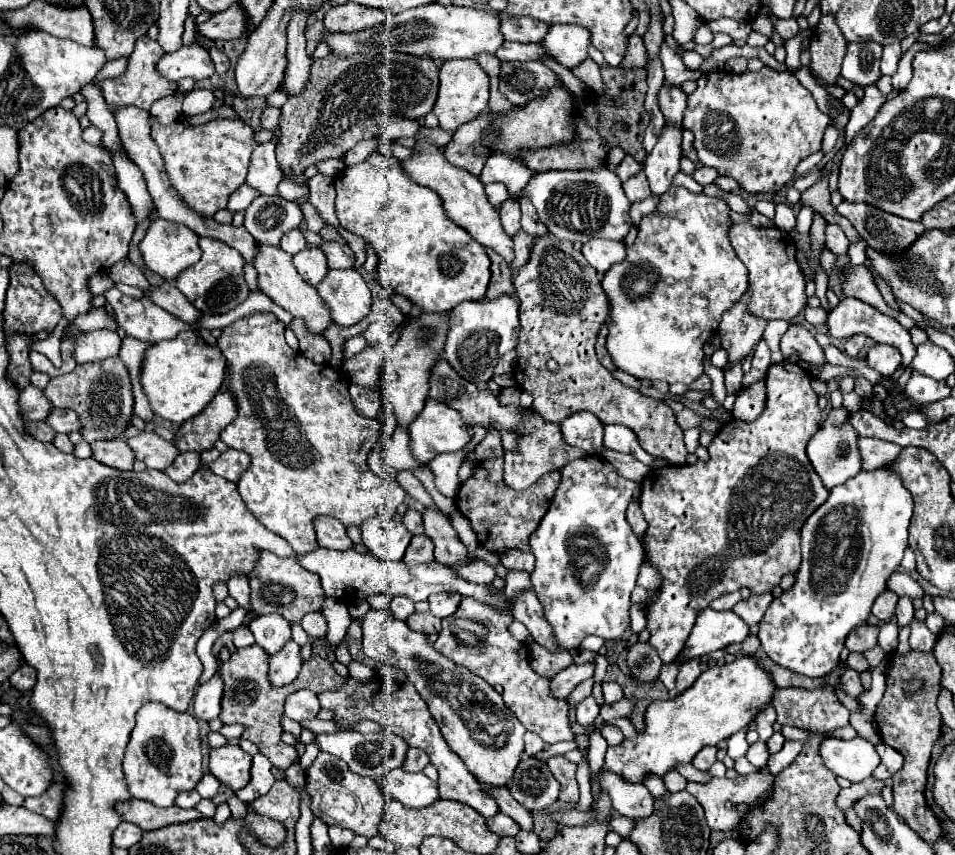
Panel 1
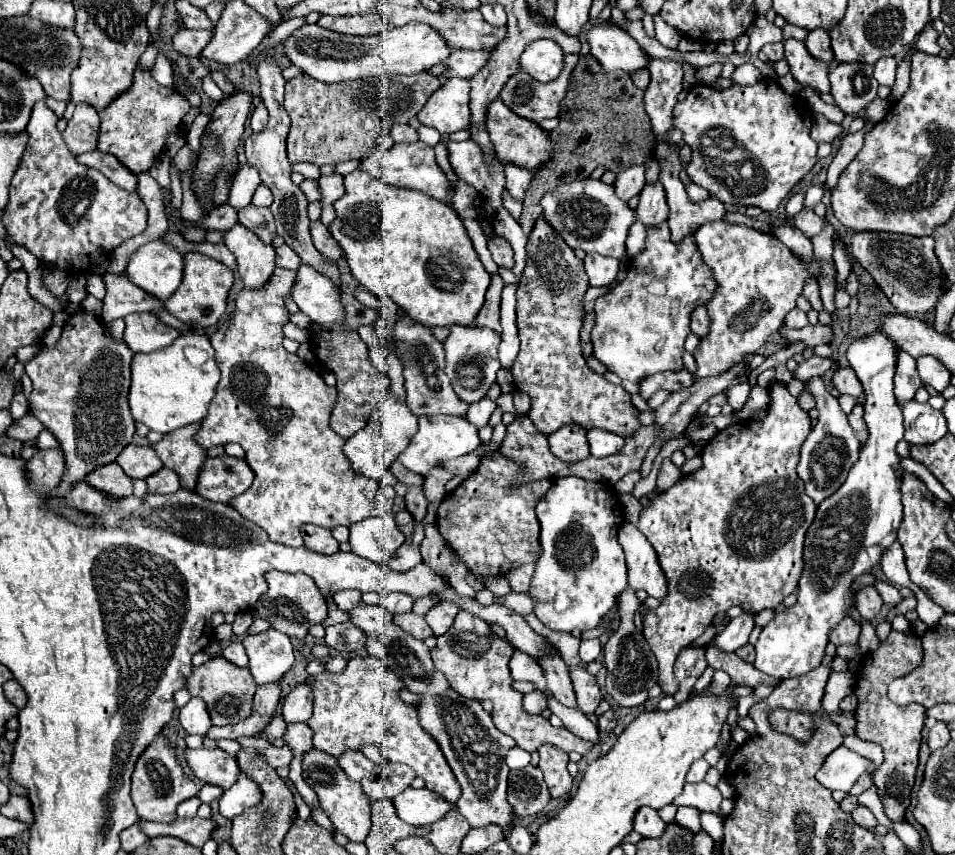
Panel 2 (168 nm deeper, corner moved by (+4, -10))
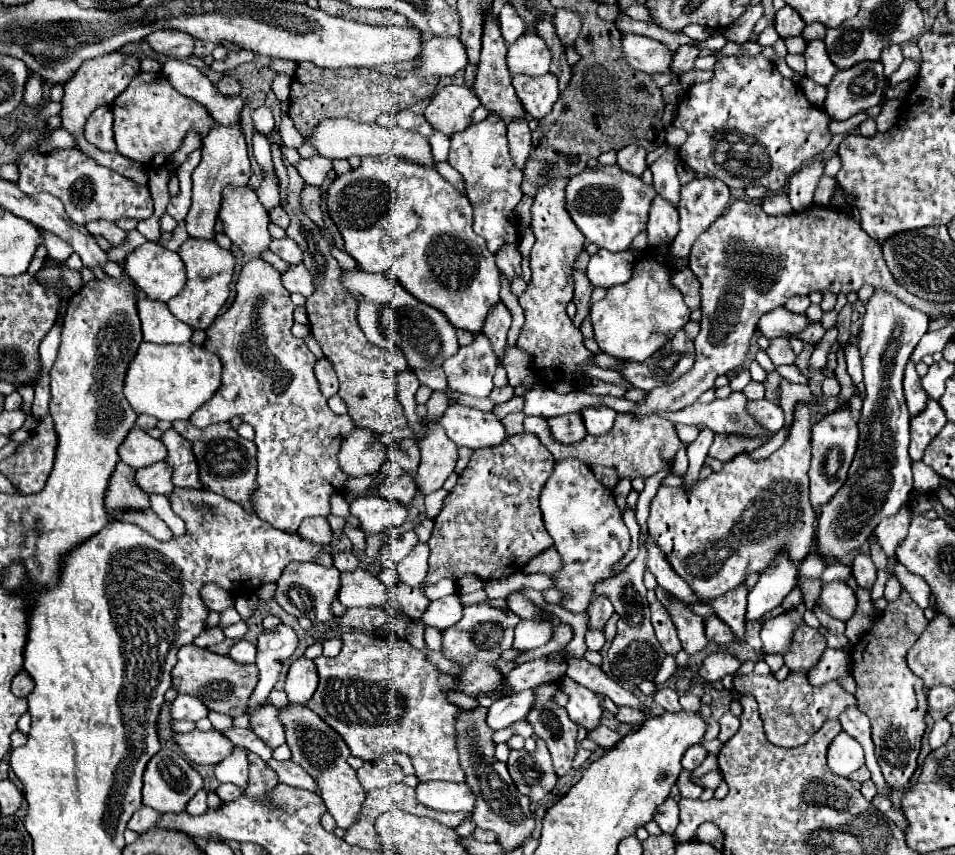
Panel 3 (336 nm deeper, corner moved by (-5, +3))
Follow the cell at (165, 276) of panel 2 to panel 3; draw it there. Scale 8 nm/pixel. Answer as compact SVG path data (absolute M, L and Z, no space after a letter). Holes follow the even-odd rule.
M145 242L135 248L127 256L125 270L149 300L169 302L185 288L183 262L157 242Z

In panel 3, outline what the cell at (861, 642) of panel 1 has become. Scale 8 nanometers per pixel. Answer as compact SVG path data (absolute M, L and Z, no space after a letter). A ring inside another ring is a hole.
M835 580L835 582L829 582L829 584L821 586L821 594L819 594L817 606L821 610L825 610L829 616L845 622L855 612L857 600L855 600L853 590L845 582Z

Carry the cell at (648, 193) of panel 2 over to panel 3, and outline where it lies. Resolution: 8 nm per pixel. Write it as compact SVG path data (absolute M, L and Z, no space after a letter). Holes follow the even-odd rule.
M657 196L649 210L647 222L647 244L651 248L667 246L675 240L679 232L679 214L677 208L671 208L661 196Z

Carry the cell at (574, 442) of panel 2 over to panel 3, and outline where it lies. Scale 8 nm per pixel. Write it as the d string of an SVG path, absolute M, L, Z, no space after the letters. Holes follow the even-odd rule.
M577 412L555 416L555 418L549 418L547 422L549 422L553 438L563 442L563 444L571 444L575 440L583 440L583 434L587 434L587 430L583 428L583 420L579 420Z

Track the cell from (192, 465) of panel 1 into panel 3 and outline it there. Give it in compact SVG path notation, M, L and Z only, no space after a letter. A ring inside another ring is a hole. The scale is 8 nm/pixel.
M163 462L135 470L135 482L147 494L169 496L173 492L173 488L171 488L171 468L167 468L167 464L163 464Z

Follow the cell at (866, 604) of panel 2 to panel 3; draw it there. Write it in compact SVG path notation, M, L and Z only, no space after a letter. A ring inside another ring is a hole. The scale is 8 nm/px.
M857 554L851 562L851 572L853 572L853 578L857 580L859 586L863 588L871 588L873 582L875 582L875 566L869 558L869 554Z

